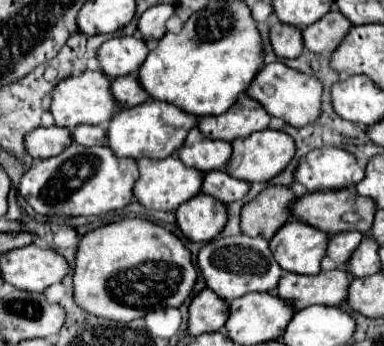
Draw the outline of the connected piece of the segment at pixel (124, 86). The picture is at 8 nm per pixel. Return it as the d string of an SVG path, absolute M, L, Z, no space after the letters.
M137 74L115 78L113 84L111 84L111 92L113 92L115 100L121 104L121 108L133 108L137 104L151 100L151 96L139 84Z

